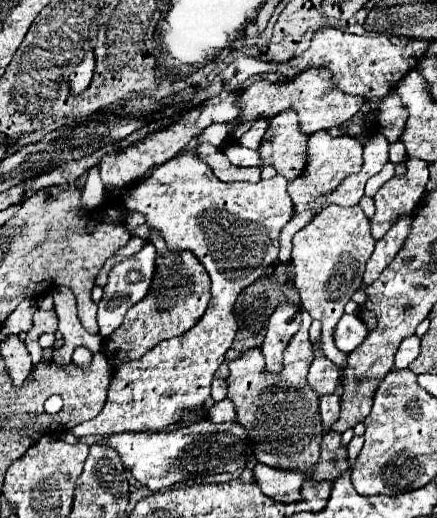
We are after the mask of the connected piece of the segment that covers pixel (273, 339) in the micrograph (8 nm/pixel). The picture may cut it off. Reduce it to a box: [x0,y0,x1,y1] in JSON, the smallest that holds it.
[262,303,300,375]

